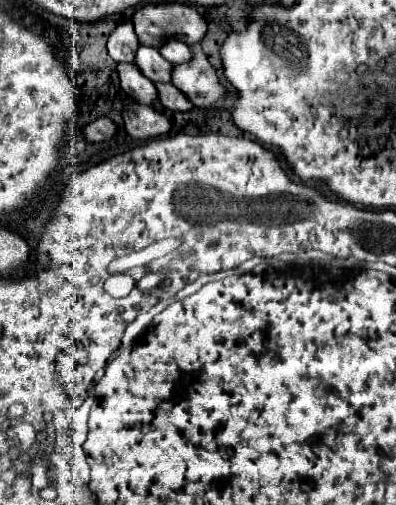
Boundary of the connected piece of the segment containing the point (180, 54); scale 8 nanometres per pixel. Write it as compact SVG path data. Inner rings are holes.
M171 39L171 41L163 47L161 55L167 57L167 61L173 63L173 65L181 65L181 63L187 63L187 61L193 59L191 47L187 47L185 43L179 43L179 39Z

